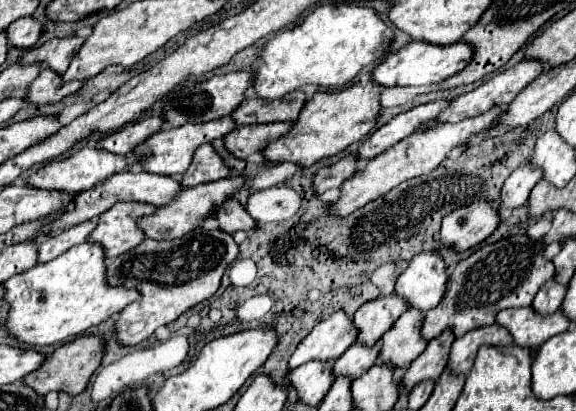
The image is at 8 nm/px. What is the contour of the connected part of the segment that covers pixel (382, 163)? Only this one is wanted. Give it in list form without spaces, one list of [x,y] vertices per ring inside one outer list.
[[[491,108],[489,112],[483,112],[483,114],[475,116],[475,118],[465,118],[459,124],[439,124],[439,126],[433,126],[431,130],[425,130],[423,134],[415,132],[415,134],[407,136],[405,140],[401,140],[395,146],[391,146],[385,152],[381,152],[379,156],[367,160],[351,178],[347,178],[341,184],[339,198],[329,204],[329,212],[333,216],[341,216],[341,218],[349,216],[357,208],[363,208],[367,202],[385,196],[397,184],[435,170],[447,158],[447,154],[453,148],[463,146],[463,142],[467,142],[467,138],[471,138],[471,134],[477,134],[479,130],[487,130],[485,126],[489,126],[489,124],[493,126],[495,124],[495,116],[499,118],[499,114],[501,114],[501,108]]]

